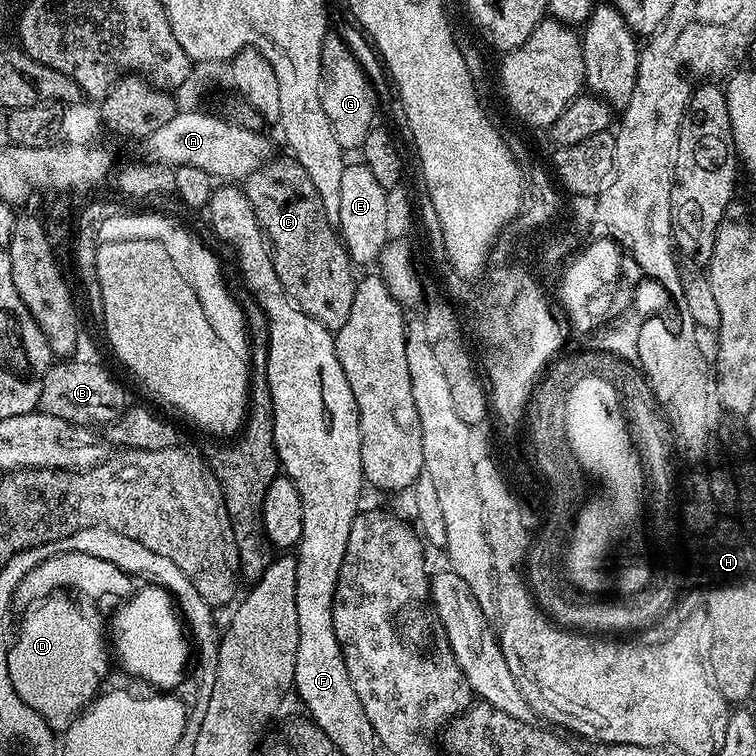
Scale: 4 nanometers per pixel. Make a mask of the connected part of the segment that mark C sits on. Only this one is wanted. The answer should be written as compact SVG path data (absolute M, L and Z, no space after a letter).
M294 158L288 160L268 159L260 168L254 170L242 181L242 187L250 206L254 206L254 218L258 218L258 226L264 231L264 239L268 241L268 252L274 262L274 274L278 274L278 282L286 290L286 294L297 304L307 316L314 318L322 327L336 333L350 316L350 305L354 302L357 273L352 260L344 248L339 231L326 218L326 210L322 206L322 198L318 190L314 190L314 182L310 182L310 174L302 170L302 166Z

